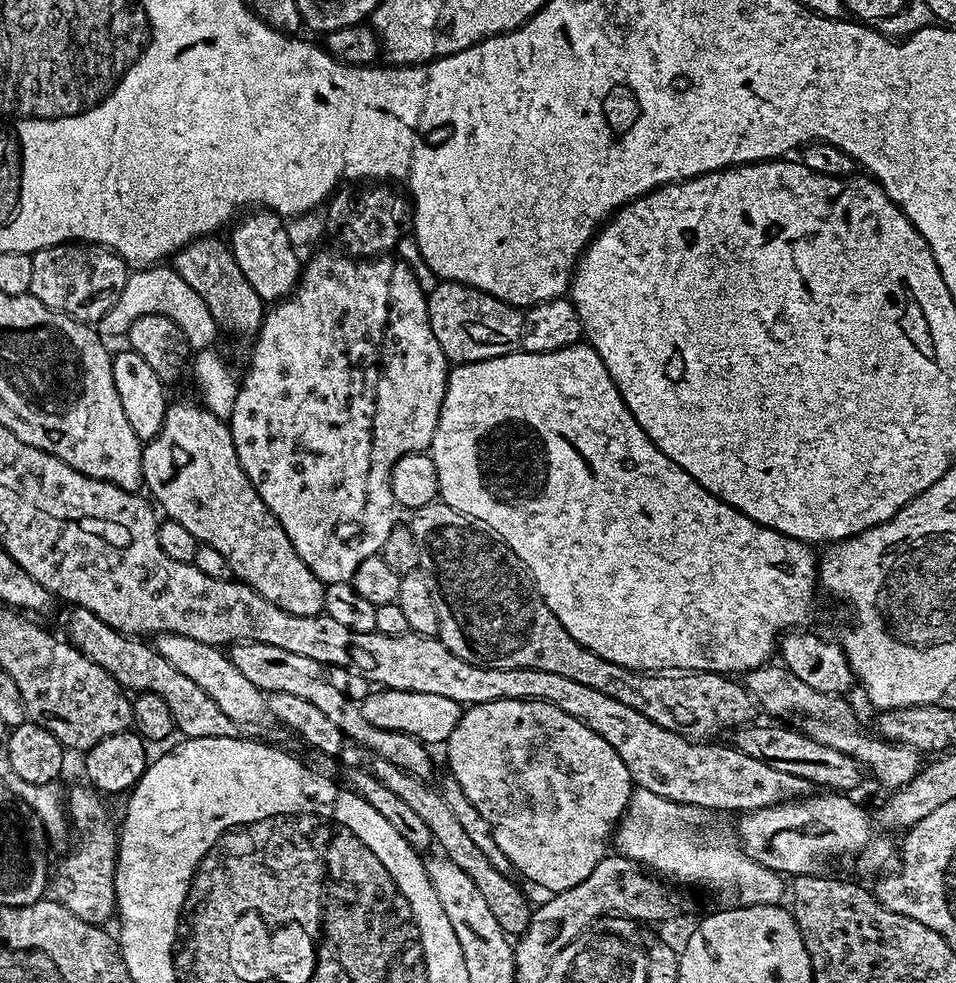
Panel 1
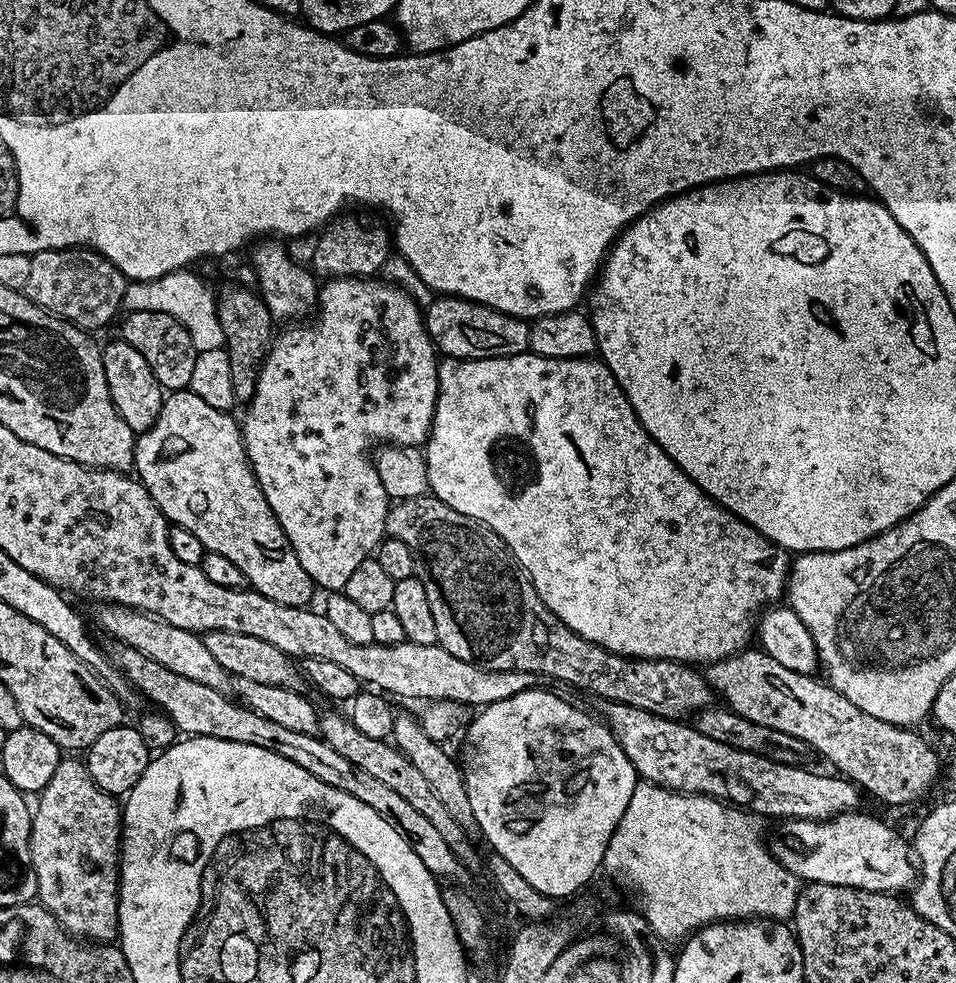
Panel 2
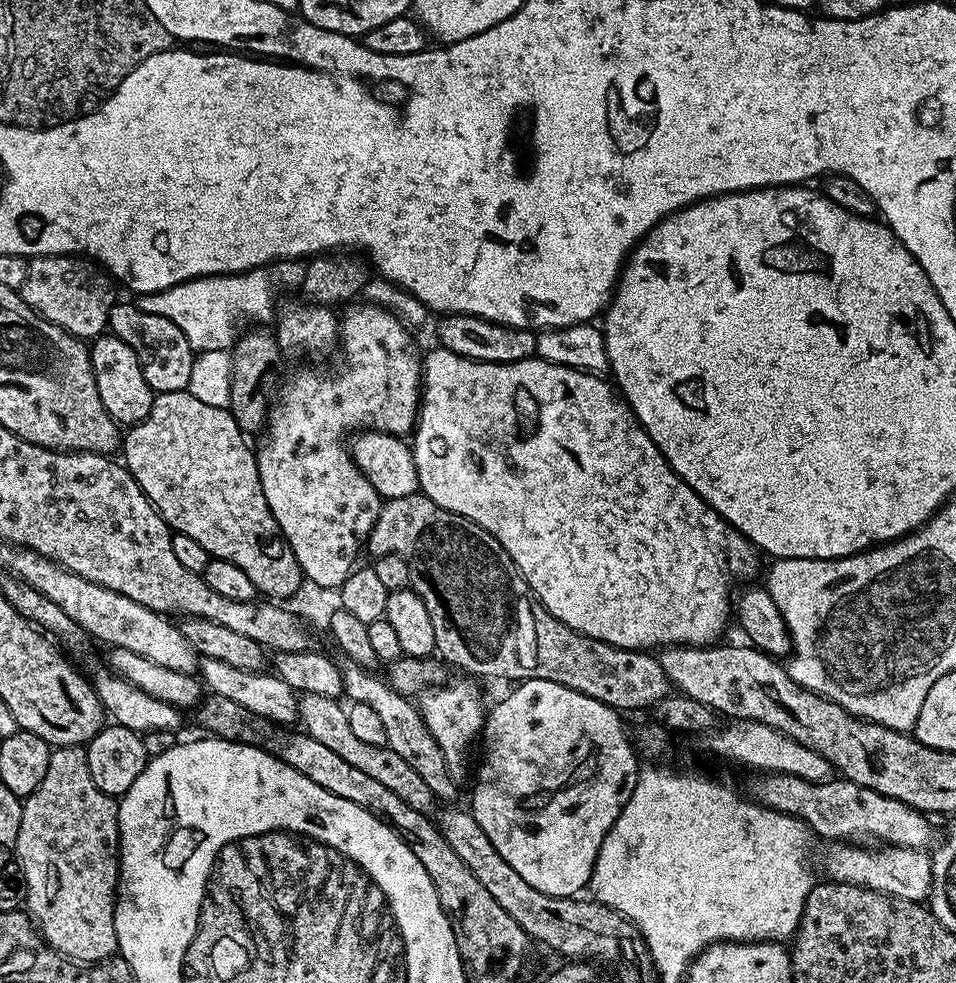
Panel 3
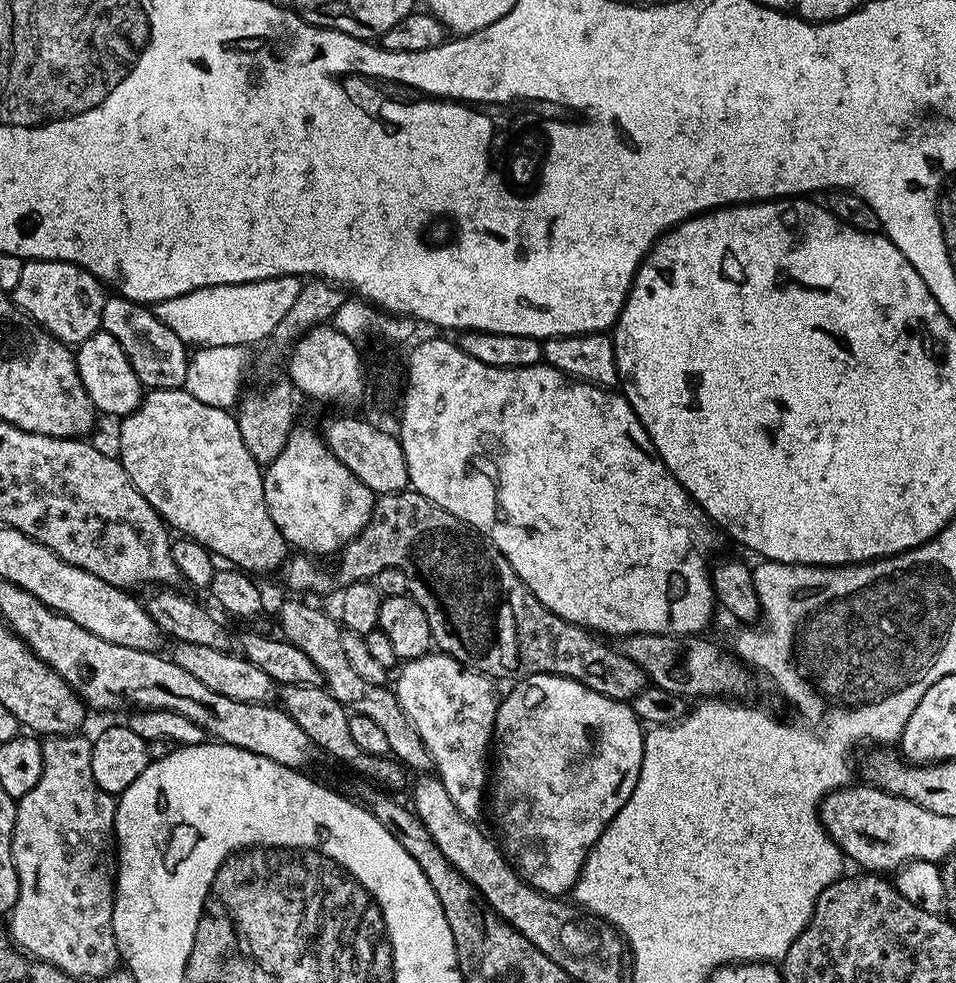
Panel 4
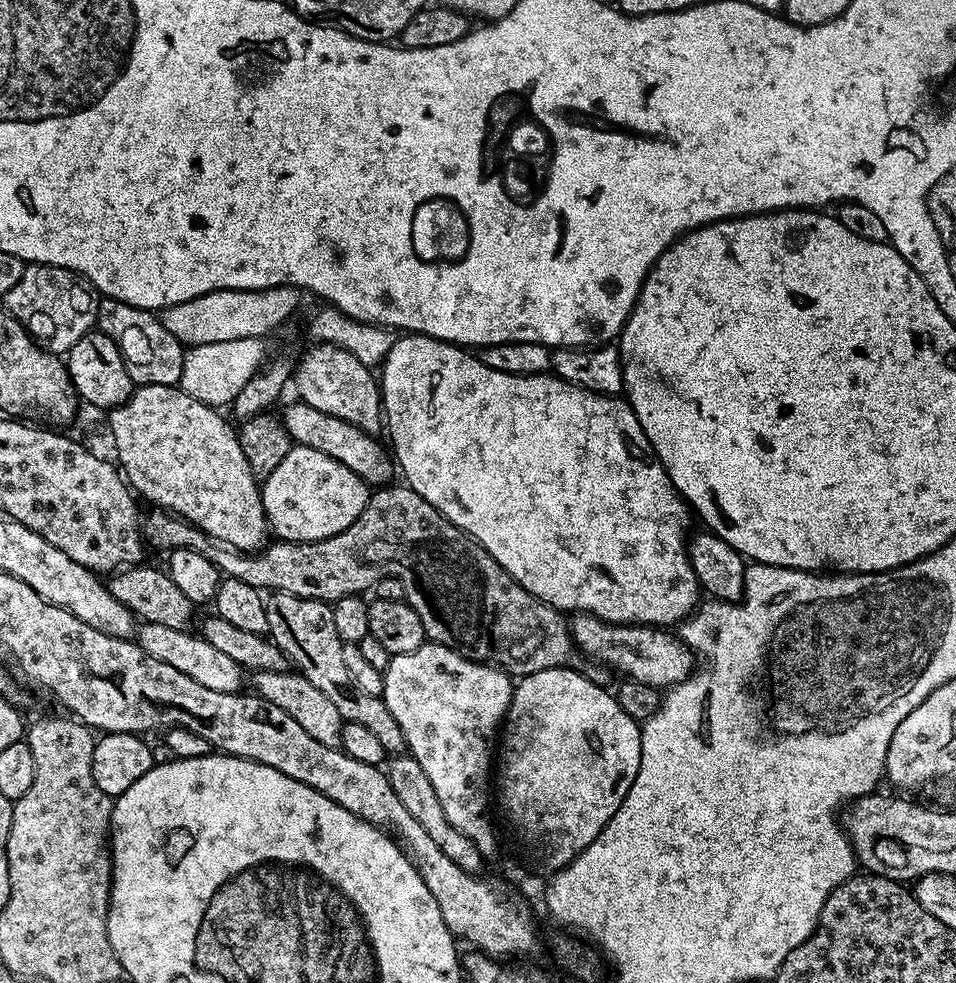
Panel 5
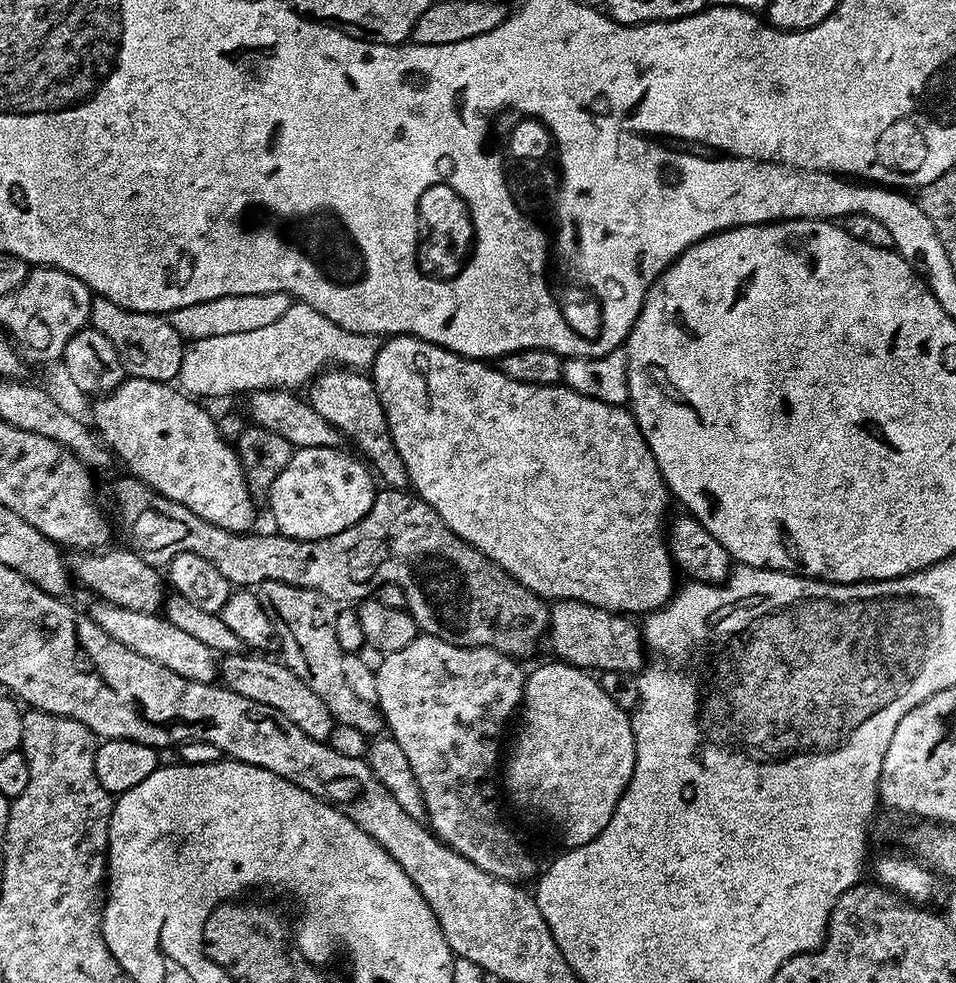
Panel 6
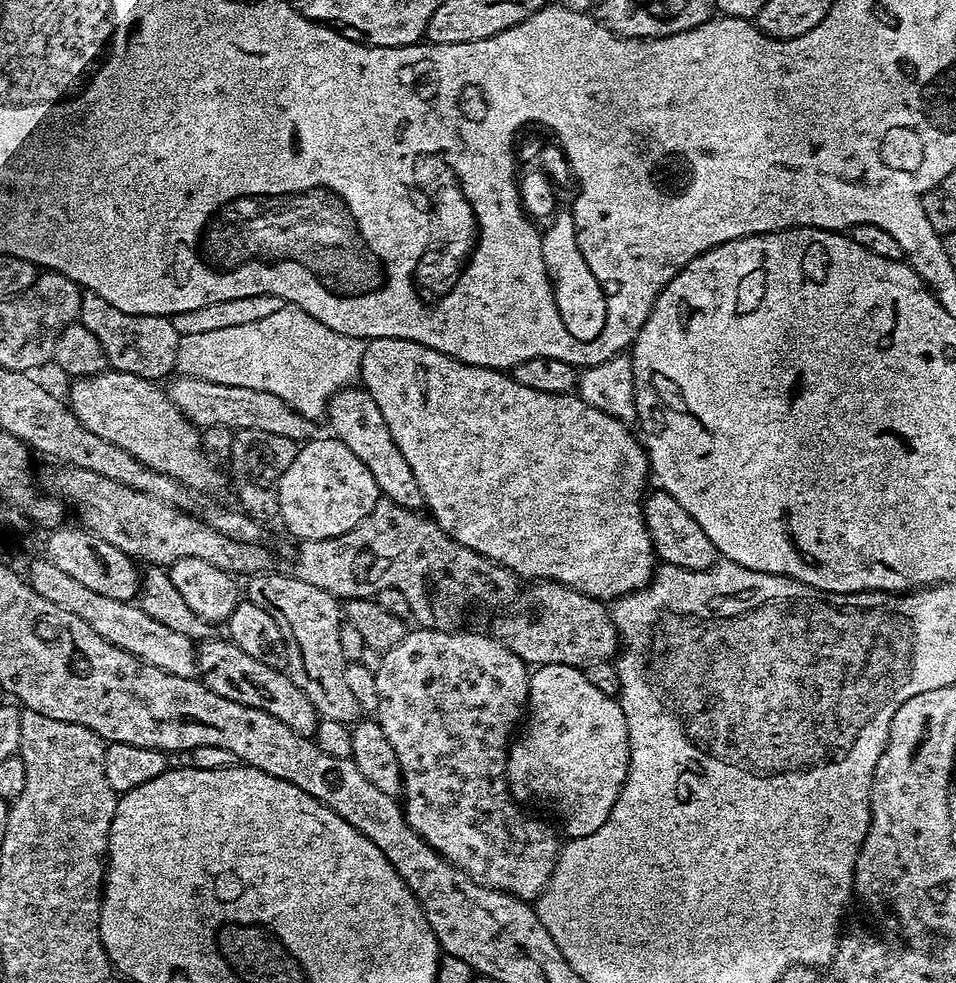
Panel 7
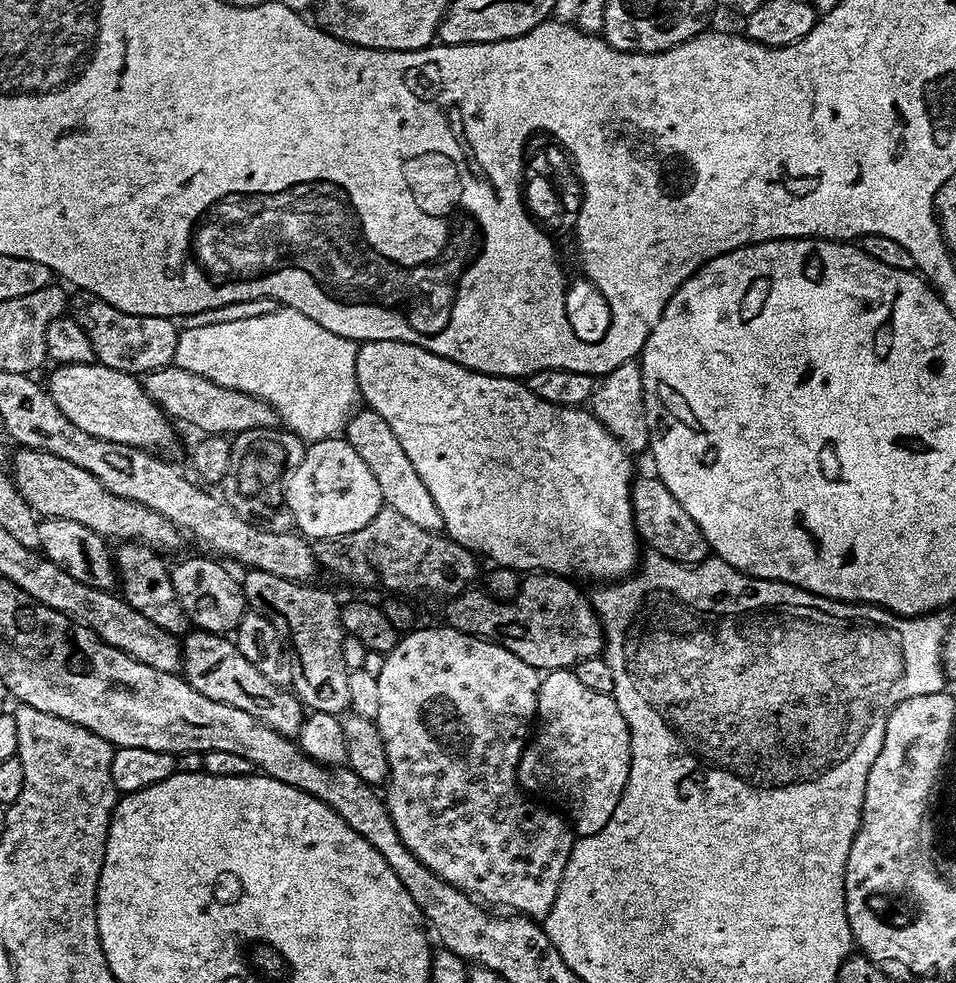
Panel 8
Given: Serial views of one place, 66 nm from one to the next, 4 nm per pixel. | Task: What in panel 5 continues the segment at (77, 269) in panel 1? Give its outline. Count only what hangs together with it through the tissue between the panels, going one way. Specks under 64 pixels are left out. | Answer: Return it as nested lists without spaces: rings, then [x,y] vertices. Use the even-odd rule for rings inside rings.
[[[29,263],[22,282],[3,296],[3,307],[27,328],[33,340],[47,352],[67,354],[87,332],[96,328],[96,315],[101,297],[96,287],[83,274],[53,264]]]

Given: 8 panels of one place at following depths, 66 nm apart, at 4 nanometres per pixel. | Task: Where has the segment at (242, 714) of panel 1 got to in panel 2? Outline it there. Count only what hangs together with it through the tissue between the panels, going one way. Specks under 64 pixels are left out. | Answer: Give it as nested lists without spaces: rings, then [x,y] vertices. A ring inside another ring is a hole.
[[[101,603],[96,612],[96,620],[112,635],[113,641],[134,646],[138,654],[146,654],[146,658],[154,658],[154,662],[162,662],[166,670],[174,670],[174,674],[182,674],[182,678],[190,678],[190,682],[202,682],[202,686],[210,686],[221,690],[227,689],[230,677],[218,666],[217,660],[206,650],[203,635],[182,630],[178,626],[170,626],[149,612],[137,612],[134,608],[123,608],[120,604]]]

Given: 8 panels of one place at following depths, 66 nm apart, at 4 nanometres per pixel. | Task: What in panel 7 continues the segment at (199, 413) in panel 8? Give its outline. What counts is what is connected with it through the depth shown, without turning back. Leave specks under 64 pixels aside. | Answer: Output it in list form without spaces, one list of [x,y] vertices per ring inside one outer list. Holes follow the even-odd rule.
[[[183,374],[177,375],[172,382],[173,384],[167,385],[166,388],[170,402],[174,402],[174,406],[178,406],[178,410],[182,410],[182,414],[191,424],[196,425],[197,429],[203,430],[217,424],[242,432],[279,434],[282,438],[290,438],[297,442],[313,439],[313,421],[307,420],[286,402],[282,402],[278,394],[270,394],[266,390],[254,390],[250,386],[215,384]]]

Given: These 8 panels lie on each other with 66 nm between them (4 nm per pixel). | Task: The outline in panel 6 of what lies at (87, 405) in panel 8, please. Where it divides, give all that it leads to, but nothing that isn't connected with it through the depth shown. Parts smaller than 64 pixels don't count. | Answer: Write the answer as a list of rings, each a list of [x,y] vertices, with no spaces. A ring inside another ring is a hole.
[[[137,376],[126,378],[112,392],[101,395],[100,400],[92,408],[92,420],[95,431],[98,433],[99,439],[125,464],[127,471],[136,479],[141,480],[143,484],[149,484],[158,494],[162,494],[166,498],[170,498],[174,502],[178,502],[182,506],[186,506],[186,510],[194,510],[194,514],[198,514],[198,518],[206,518],[206,522],[214,522],[214,526],[218,526],[222,530],[230,530],[231,532],[247,532],[253,531],[252,523],[256,520],[256,504],[257,501],[252,495],[252,491],[248,488],[248,483],[244,477],[244,471],[240,465],[240,457],[236,454],[236,449],[229,441],[224,440],[220,436],[218,420],[215,420],[206,409],[203,403],[197,402],[191,395],[185,394],[179,387],[173,386],[168,382],[158,380],[147,380],[146,378],[138,378]]]

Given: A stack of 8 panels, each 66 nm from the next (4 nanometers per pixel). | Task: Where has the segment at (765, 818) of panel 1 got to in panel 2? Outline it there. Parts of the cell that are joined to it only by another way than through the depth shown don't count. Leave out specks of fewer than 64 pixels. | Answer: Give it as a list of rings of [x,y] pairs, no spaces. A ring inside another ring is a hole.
[[[853,810],[843,812],[837,816],[831,816],[828,820],[790,820],[785,819],[784,824],[776,832],[776,837],[771,837],[770,851],[775,856],[776,861],[786,870],[790,870],[796,876],[797,881],[807,882],[809,884],[825,884],[826,886],[850,886],[854,890],[870,890],[871,892],[886,892],[889,894],[900,894],[900,891],[911,889],[918,879],[918,861],[914,855],[914,848],[911,843],[908,844],[887,824],[884,820],[879,820],[876,816],[867,816],[864,810]]]

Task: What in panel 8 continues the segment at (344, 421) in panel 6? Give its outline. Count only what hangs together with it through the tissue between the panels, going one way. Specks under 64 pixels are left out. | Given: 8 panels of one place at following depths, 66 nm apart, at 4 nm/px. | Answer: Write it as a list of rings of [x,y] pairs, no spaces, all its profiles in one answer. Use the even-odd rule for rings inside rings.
[[[371,410],[353,411],[345,424],[343,435],[354,446],[358,458],[366,462],[370,474],[374,474],[374,479],[378,482],[378,490],[382,490],[382,498],[387,507],[398,510],[402,518],[409,522],[414,522],[414,526],[420,526],[422,530],[440,532],[444,527],[442,514],[438,514],[438,506],[434,506],[434,498],[430,498],[430,490],[426,490],[422,478],[418,478],[418,470],[414,470],[414,465],[410,463],[410,458],[398,446],[398,438],[394,438],[394,430],[386,426],[386,418],[382,418]]]

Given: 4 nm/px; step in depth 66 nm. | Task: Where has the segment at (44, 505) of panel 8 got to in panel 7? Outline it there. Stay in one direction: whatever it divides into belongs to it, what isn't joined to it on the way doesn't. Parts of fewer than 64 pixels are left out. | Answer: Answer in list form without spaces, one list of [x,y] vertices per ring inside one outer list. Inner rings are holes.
[[[71,466],[57,469],[57,472],[46,473],[44,480],[42,476],[43,487],[67,505],[71,515],[73,512],[80,519],[77,521],[88,531],[102,538],[102,542],[118,546],[118,550],[137,562],[145,560],[143,563],[148,566],[171,566],[182,558],[202,558],[202,562],[210,562],[210,566],[218,566],[218,570],[236,578],[273,571],[272,552],[264,544],[226,538],[226,534],[218,534],[218,530],[214,530],[202,518],[191,516],[191,511],[175,508],[142,490],[122,486],[114,482],[114,478],[94,474],[94,470]]]

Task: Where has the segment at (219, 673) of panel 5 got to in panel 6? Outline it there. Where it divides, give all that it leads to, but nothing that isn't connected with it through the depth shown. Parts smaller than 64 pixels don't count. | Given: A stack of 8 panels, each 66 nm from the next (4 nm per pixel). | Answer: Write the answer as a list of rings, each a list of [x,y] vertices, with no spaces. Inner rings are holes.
[[[97,599],[95,603],[90,609],[92,621],[102,626],[110,638],[134,650],[134,654],[142,654],[142,658],[150,658],[150,662],[158,662],[158,666],[166,666],[166,670],[174,670],[174,674],[182,674],[182,678],[190,678],[194,682],[210,684],[217,679],[217,653],[212,652],[210,646],[203,642],[197,642],[191,634],[178,630],[178,626],[164,619],[163,615],[116,608],[102,599]]]

